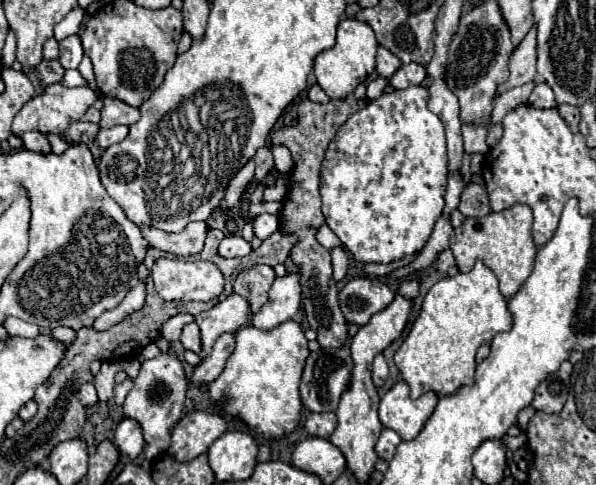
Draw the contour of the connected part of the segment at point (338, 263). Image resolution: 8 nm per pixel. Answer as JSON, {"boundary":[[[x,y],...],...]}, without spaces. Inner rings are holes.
{"boundary":[[[335,247],[331,251],[331,259],[333,259],[333,279],[339,283],[339,281],[343,281],[345,273],[347,273],[349,255],[343,251],[343,247]]]}

